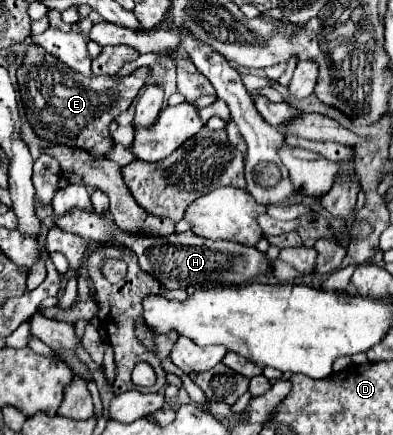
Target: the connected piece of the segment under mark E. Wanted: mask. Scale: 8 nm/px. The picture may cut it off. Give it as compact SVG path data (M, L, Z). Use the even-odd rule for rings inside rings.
M30 45L18 65L16 77L26 119L42 141L74 145L74 149L86 149L88 153L94 153L94 157L104 157L114 147L114 139L108 135L108 125L130 107L150 73L150 67L138 67L126 77L84 77L78 71L64 67L42 47Z

